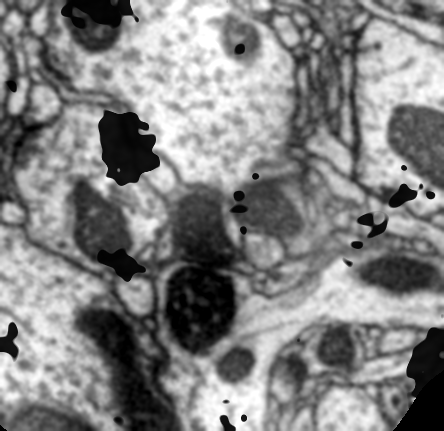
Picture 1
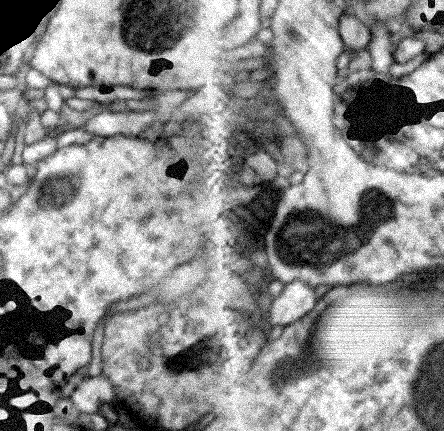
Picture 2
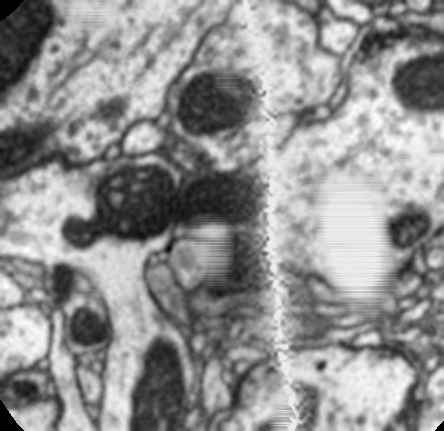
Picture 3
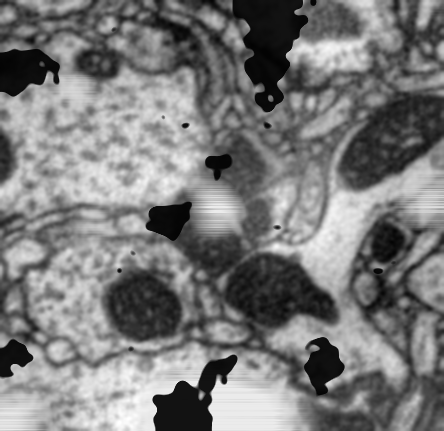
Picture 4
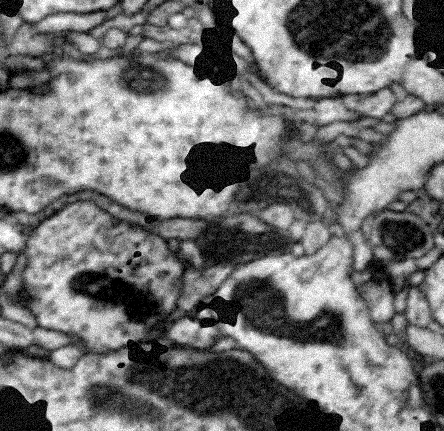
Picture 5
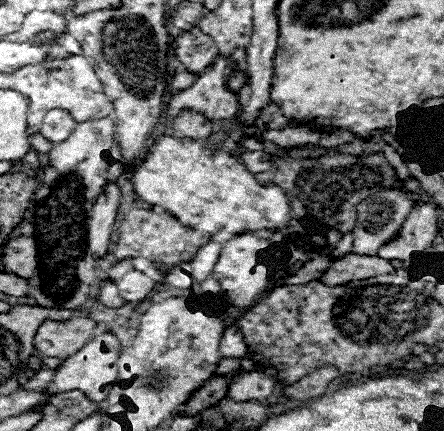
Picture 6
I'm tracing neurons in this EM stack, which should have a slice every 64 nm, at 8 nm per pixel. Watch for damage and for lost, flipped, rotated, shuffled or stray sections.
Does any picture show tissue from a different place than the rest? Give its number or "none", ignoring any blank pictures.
6

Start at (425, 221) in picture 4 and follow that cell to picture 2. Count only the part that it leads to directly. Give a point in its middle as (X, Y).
(356, 35)

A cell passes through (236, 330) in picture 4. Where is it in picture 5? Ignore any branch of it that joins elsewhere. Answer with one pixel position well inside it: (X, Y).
(189, 332)

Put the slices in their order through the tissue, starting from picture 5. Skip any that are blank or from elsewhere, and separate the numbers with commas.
5, 2, 1, 3, 4

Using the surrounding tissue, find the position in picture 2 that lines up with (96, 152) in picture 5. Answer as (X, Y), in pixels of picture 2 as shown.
(89, 268)

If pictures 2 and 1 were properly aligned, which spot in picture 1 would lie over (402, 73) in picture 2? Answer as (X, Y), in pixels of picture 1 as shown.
(366, 389)

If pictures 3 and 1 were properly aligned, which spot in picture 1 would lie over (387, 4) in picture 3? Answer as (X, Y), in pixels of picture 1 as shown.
(12, 60)

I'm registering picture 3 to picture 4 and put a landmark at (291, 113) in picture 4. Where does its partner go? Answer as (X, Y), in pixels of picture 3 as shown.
(250, 345)

